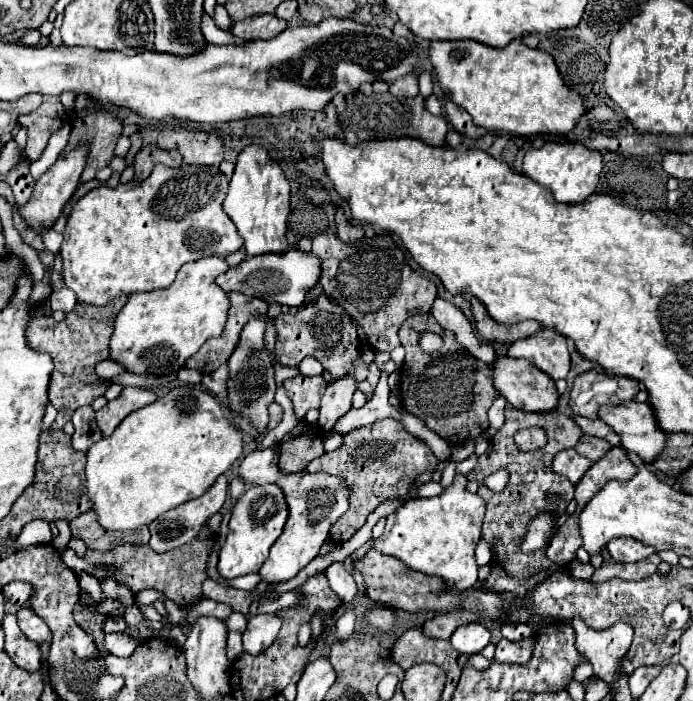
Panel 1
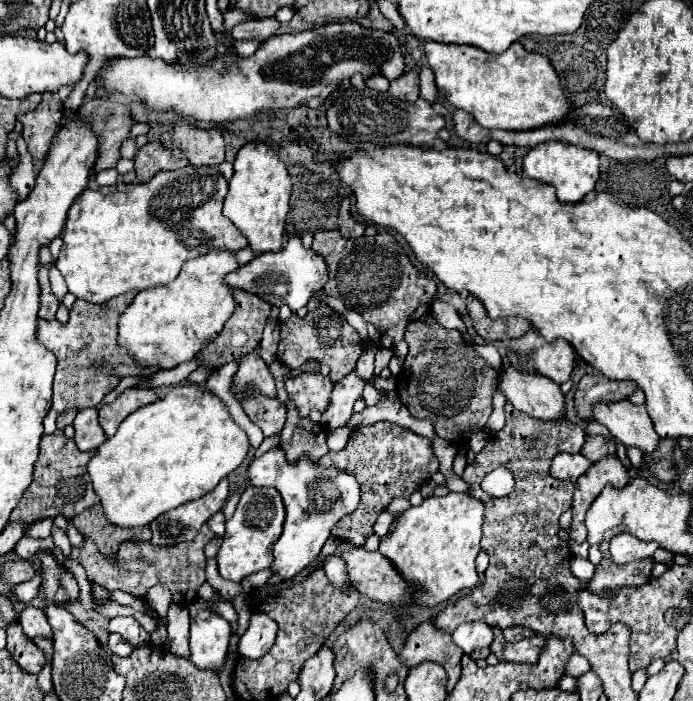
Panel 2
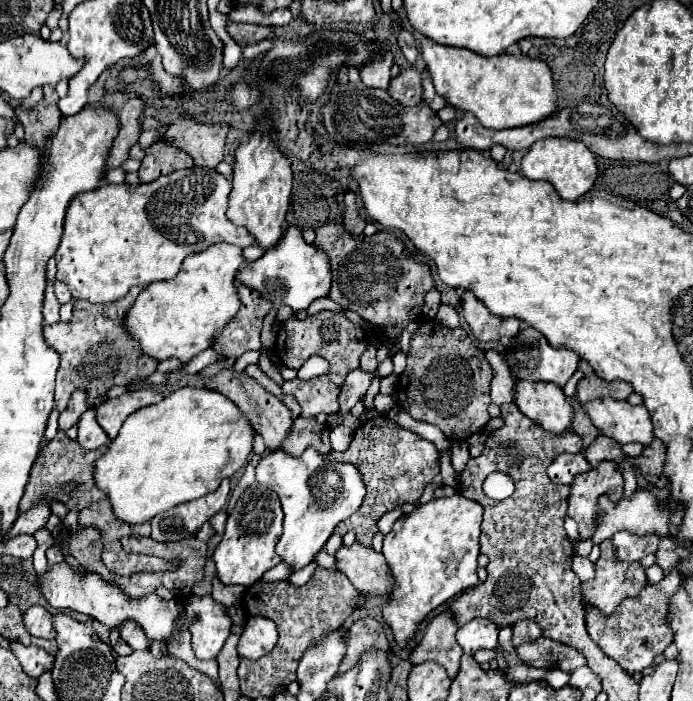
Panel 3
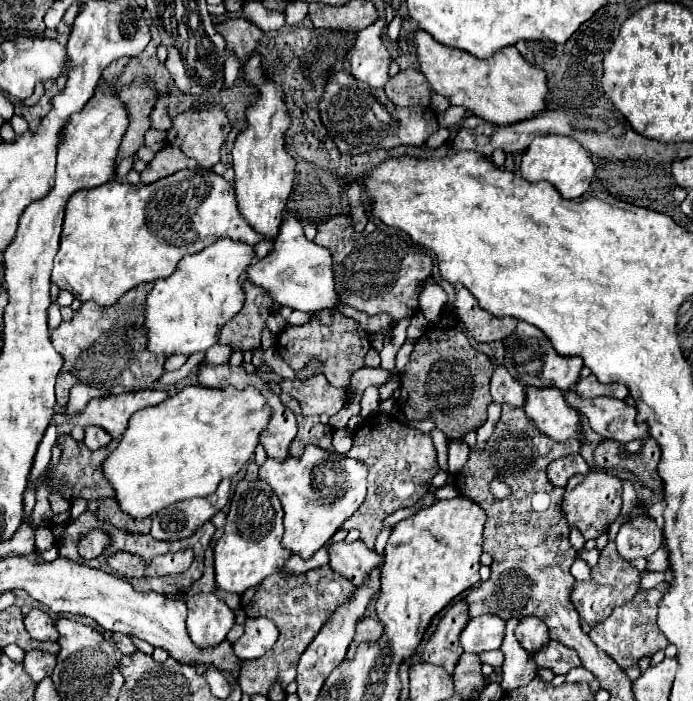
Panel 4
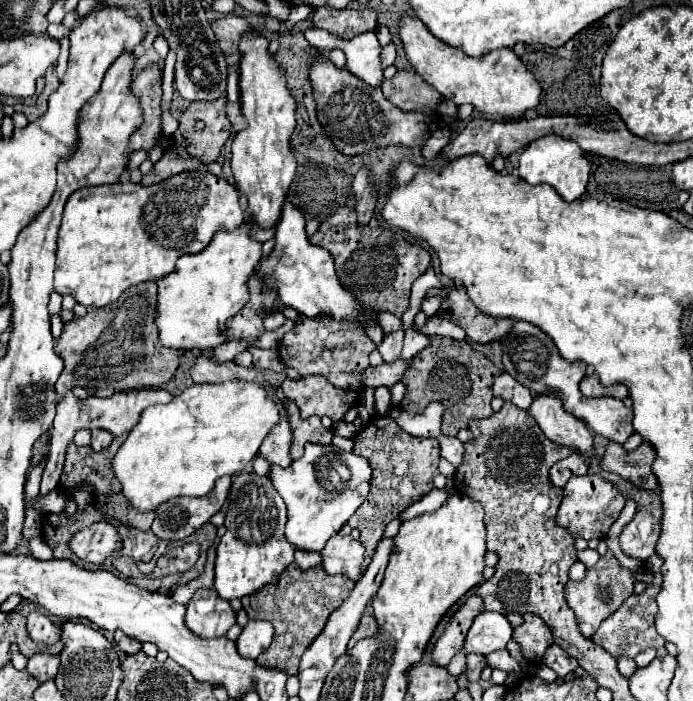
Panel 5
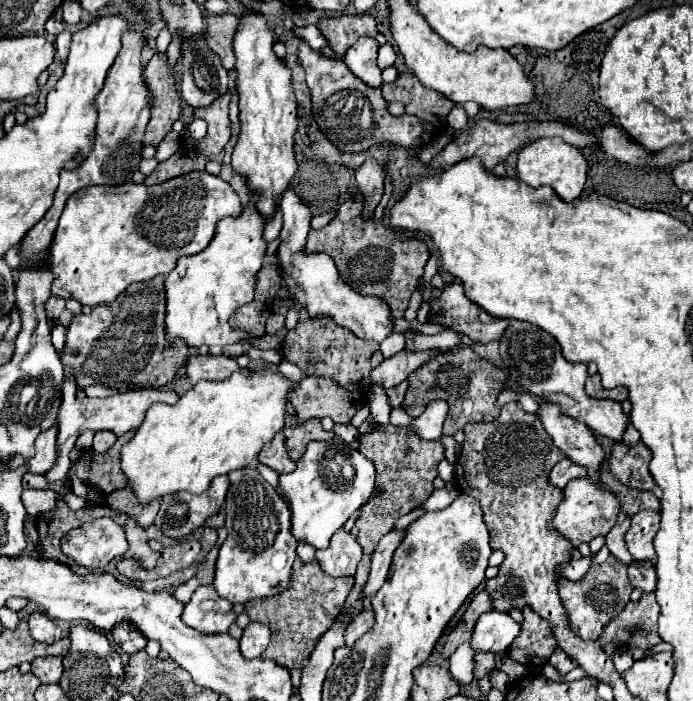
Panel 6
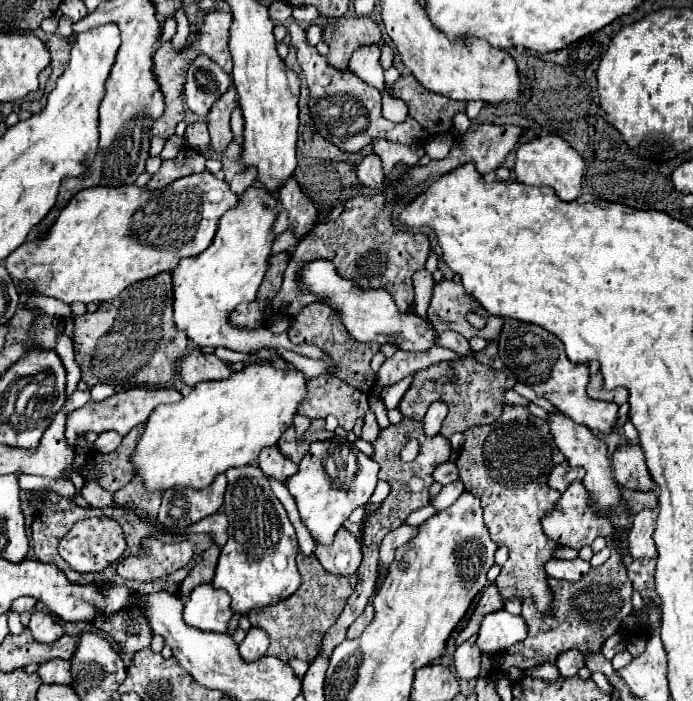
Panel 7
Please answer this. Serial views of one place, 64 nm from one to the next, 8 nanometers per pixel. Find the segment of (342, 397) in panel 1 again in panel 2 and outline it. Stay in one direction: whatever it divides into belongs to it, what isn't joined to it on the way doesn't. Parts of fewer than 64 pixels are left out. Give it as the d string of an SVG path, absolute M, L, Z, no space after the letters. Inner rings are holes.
M350 372L348 376L344 376L344 380L334 384L330 394L330 404L322 412L322 420L320 420L326 432L332 432L348 422L348 418L352 416L352 404L358 396L362 396L364 384L366 380L358 378L354 372Z

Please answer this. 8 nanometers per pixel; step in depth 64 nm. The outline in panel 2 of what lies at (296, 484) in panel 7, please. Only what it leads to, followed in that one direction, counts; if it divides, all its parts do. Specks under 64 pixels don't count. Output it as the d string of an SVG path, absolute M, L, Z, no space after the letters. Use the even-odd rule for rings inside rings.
M272 448L266 454L254 458L248 464L248 480L254 486L274 486L282 494L286 522L282 536L274 544L274 562L270 566L270 570L282 580L294 578L318 558L334 524L342 516L354 512L360 500L360 484L354 480L354 476L338 472L336 468L320 468L308 460L288 466L280 448Z

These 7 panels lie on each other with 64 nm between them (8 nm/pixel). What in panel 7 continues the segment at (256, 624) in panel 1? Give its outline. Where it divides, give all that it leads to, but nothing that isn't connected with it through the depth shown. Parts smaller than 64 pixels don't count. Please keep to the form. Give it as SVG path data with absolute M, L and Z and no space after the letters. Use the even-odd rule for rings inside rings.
M252 626L252 628L248 630L248 634L246 634L246 638L244 638L242 644L240 644L240 656L242 656L244 660L248 660L248 662L258 660L258 658L262 658L264 652L268 650L268 642L270 642L268 632L266 632L264 628Z

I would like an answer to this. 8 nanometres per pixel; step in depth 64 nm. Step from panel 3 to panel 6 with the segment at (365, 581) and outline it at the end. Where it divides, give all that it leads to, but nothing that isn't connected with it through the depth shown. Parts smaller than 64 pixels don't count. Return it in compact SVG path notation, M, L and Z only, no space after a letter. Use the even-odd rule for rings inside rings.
M338 530L332 536L330 546L316 552L316 560L330 576L354 576L356 566L362 560L362 548L352 534Z

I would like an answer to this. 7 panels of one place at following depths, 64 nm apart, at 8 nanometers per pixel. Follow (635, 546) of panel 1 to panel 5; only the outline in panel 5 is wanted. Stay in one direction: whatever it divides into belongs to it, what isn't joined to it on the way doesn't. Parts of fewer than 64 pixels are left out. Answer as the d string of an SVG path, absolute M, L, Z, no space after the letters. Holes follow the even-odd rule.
M636 512L632 522L624 526L620 534L620 548L626 556L646 562L656 554L656 542L660 538L660 522L650 512Z

